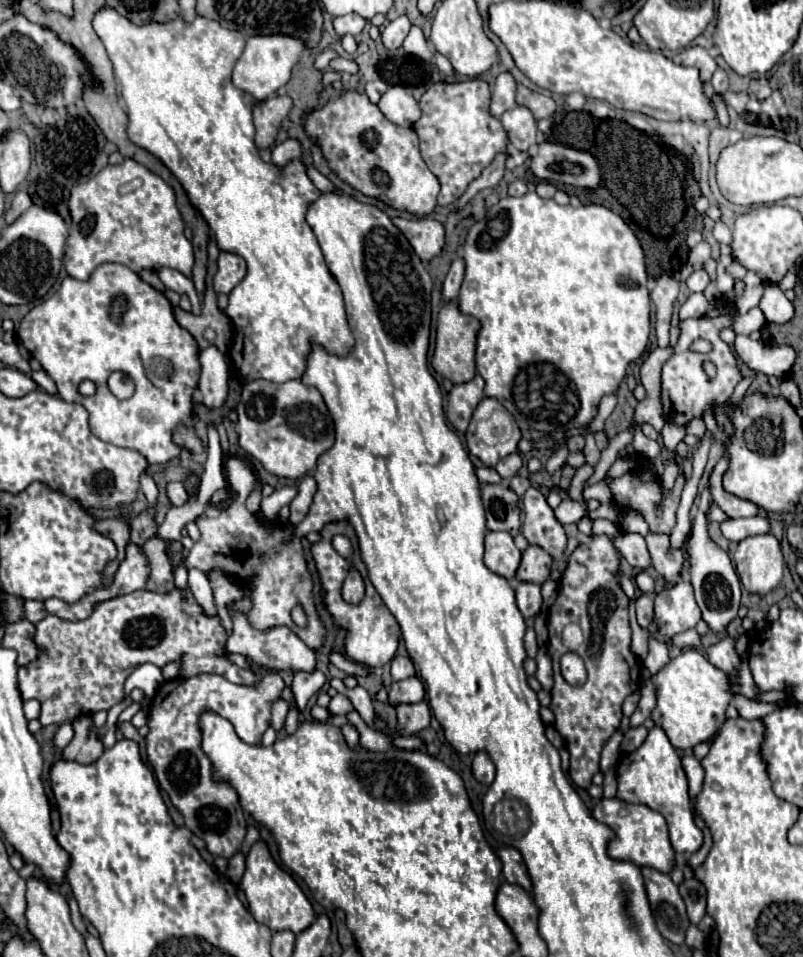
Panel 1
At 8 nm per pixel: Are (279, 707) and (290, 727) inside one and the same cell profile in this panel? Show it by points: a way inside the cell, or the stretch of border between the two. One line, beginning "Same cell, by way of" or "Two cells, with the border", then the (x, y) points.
Two cells, with the border (283, 730), (285, 726), (285, 721), (287, 719), (287, 713), (289, 712), (289, 706)

